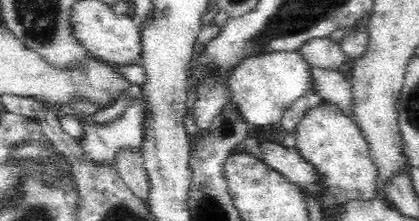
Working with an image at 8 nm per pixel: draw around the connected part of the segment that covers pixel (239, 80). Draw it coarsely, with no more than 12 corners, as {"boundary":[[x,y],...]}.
{"boundary":[[299,51],[250,55],[227,85],[243,119],[278,123],[312,88]]}

